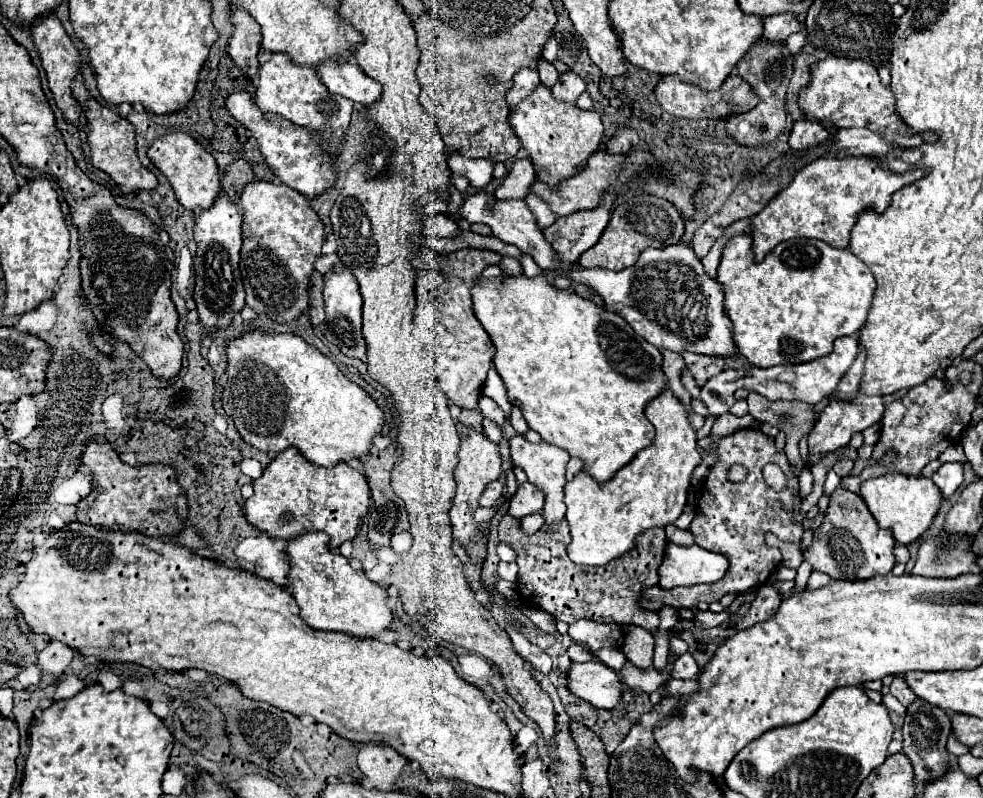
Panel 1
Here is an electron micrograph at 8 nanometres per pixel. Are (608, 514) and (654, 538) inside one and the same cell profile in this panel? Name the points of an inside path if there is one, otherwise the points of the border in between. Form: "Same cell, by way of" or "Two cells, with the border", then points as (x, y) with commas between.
Two cells, with the border (612, 561), (613, 559), (618, 559), (618, 556), (623, 556), (626, 552), (629, 552), (633, 548), (634, 540), (642, 532), (650, 528), (665, 527)

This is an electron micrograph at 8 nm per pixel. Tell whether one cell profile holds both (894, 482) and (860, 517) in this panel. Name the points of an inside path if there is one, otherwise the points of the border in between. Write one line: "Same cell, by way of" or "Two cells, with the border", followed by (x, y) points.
Two cells, with the border (858, 493), (869, 508), (870, 514), (872, 514), (876, 524), (878, 524), (878, 528), (885, 528), (892, 532), (895, 541)

